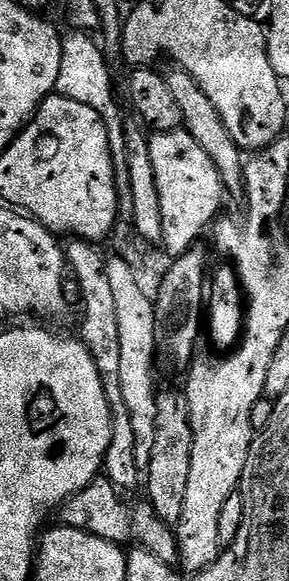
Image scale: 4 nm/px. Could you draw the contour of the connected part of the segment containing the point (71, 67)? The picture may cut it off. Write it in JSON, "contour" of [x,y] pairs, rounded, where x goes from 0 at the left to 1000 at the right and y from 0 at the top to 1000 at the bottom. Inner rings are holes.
{"contour":[[[246,53],[235,59],[211,67],[204,127],[190,160],[322,186],[353,200],[356,212],[370,217],[374,238],[398,239],[405,231],[429,227],[436,210],[422,207],[422,196],[394,165],[370,95],[349,77],[315,67],[322,64],[308,57]]]}

